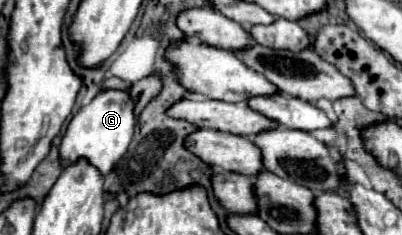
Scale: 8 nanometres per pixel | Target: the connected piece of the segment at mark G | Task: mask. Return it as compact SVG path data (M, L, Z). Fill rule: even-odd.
M100 90L96 98L90 104L82 106L68 124L68 130L60 144L60 158L70 158L70 162L76 162L78 158L88 158L90 164L94 164L102 174L108 174L132 142L136 128L134 108L136 104L128 90Z

